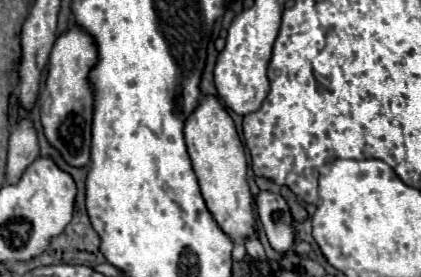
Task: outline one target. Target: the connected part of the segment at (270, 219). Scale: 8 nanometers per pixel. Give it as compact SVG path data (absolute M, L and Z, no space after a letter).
M260 191L256 199L256 207L258 207L258 217L268 235L270 245L284 255L292 253L294 221L292 221L286 201L276 193Z

